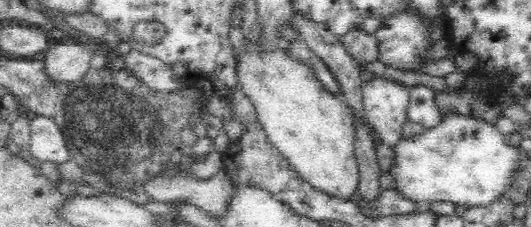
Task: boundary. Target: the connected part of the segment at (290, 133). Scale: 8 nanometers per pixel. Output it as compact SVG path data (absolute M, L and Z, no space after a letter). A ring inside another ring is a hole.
M248 42L247 51L245 51L236 61L236 71L239 77L240 85L242 86L242 91L244 94L250 98L250 101L253 103L255 110L257 111L257 116L259 122L262 124L263 130L267 135L267 141L277 149L277 152L281 153L281 157L287 160L287 164L289 168L297 171L299 176L303 181L307 182L307 184L311 185L311 187L342 201L351 201L355 196L357 196L356 190L359 186L360 176L358 171L358 162L355 154L355 141L356 141L356 125L354 123L353 115L351 114L351 110L345 103L343 103L342 98L336 94L329 92L323 86L323 83L319 82L319 80L315 79L315 75L313 75L313 71L311 68L307 67L307 65L303 65L299 63L299 61L293 59L293 57L287 55L287 51L285 48L277 49L276 51L263 51L259 45Z

